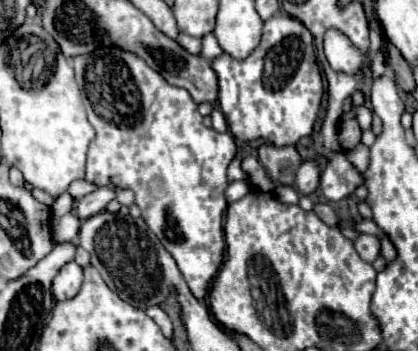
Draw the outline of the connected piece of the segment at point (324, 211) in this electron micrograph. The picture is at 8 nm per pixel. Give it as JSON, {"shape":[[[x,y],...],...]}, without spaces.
{"shape":[[[316,204],[316,206],[314,206],[314,212],[316,212],[318,218],[324,220],[328,226],[338,226],[338,224],[340,224],[338,214],[336,214],[336,212],[332,210],[332,206],[328,206],[328,204]]]}

